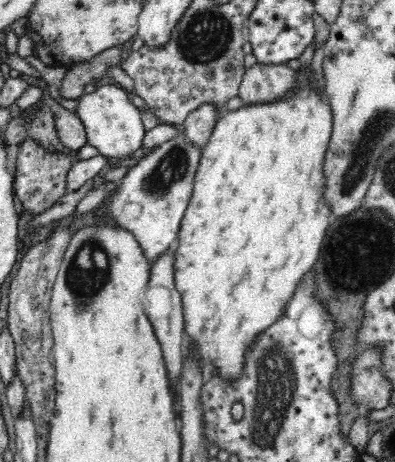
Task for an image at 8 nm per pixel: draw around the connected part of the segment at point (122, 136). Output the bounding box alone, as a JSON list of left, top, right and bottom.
[74,85,146,159]

